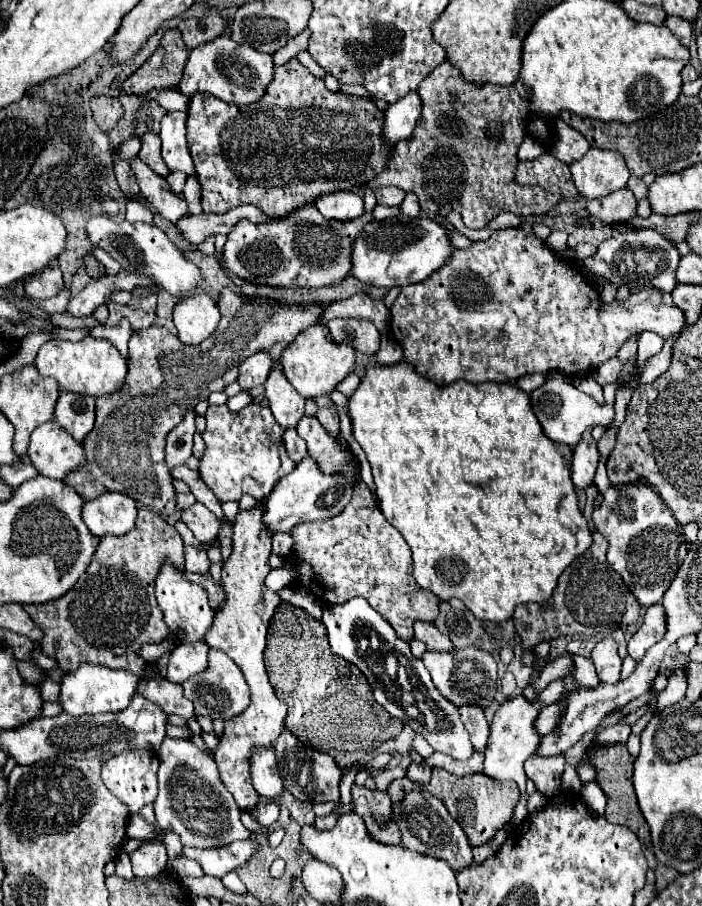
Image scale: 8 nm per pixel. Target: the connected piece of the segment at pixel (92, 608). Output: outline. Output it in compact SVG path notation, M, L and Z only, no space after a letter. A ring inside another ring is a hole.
M141 507L137 515L137 525L133 531L125 533L123 537L103 537L87 571L81 575L79 583L65 593L63 597L49 601L45 605L25 605L25 611L35 621L35 625L43 631L43 639L39 641L41 651L55 659L57 669L61 673L69 673L77 669L79 663L101 663L109 669L125 669L135 675L145 675L147 661L139 657L139 649L145 643L159 643L165 635L169 635L167 625L163 623L161 611L157 609L155 593L155 579L157 573L165 563L173 563L179 569L183 567L183 539L179 537L177 529L169 525L161 515L151 509Z

